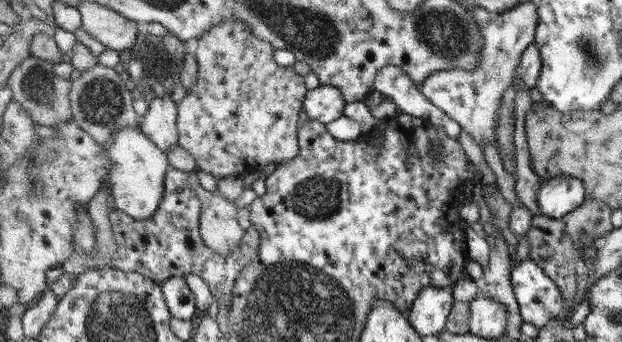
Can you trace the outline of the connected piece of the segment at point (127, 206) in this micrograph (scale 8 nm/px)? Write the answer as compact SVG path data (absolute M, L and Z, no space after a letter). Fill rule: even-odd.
M128 127L115 134L115 138L104 145L111 157L112 173L108 181L113 189L113 201L116 208L124 210L136 219L150 219L163 206L167 190L167 175L171 169L168 154L156 145L154 139L139 127Z

